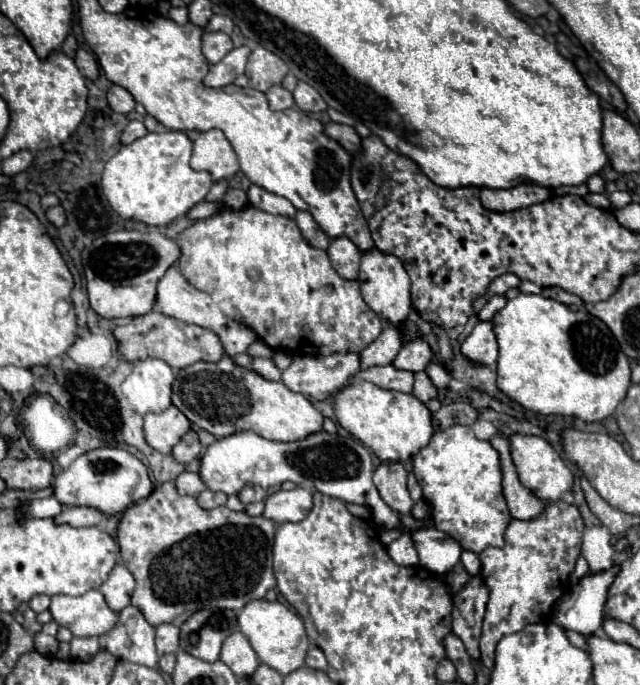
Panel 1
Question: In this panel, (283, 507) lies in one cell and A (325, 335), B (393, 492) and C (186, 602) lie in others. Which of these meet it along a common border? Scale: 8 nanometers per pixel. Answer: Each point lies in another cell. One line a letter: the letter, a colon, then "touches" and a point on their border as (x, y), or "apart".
A: apart
B: apart
C: touches (270, 519)

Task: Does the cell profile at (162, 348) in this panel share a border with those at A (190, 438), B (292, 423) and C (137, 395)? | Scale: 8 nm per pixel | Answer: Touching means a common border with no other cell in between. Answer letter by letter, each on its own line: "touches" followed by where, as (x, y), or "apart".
A: apart
B: touches (200, 361)
C: touches (159, 359)

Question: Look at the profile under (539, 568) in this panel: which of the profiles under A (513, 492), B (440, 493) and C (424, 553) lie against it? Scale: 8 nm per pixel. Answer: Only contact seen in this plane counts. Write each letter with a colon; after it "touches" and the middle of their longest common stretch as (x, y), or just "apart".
A: touches (533, 518)
B: touches (503, 540)
C: apart

